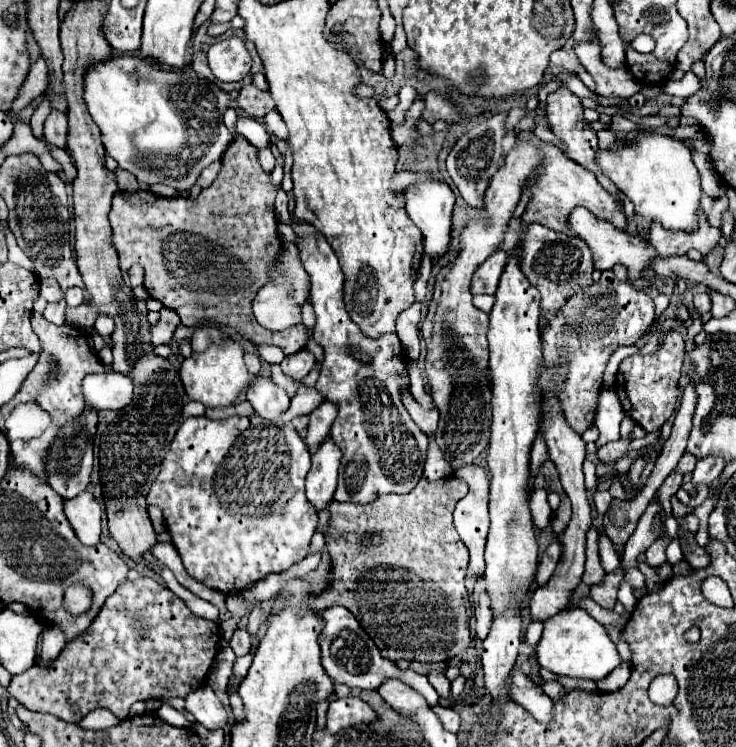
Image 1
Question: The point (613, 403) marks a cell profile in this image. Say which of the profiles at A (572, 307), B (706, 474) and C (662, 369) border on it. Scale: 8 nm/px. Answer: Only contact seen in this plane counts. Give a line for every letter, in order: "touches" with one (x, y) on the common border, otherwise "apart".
A: touches (596, 405)
B: apart
C: touches (620, 402)

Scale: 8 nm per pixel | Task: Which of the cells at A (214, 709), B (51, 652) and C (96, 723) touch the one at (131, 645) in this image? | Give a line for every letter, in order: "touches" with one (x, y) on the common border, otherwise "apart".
A: touches (194, 691)
B: touches (54, 659)
C: touches (102, 708)

